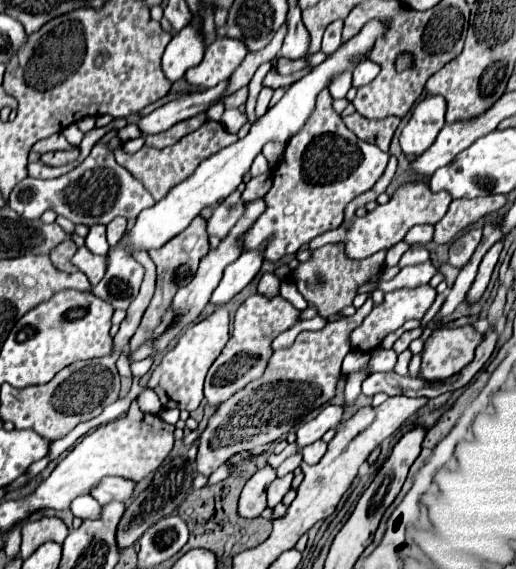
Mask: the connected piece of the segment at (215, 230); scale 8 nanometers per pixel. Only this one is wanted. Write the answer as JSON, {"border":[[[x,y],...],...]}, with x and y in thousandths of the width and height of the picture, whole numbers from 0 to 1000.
{"border":[[[453,336],[442,350],[434,350],[411,367],[407,385],[399,388],[403,413],[407,417],[415,413],[422,420],[442,417],[442,406],[450,406],[457,388],[473,378],[473,367],[477,367],[477,353],[469,353],[469,339]]]}

